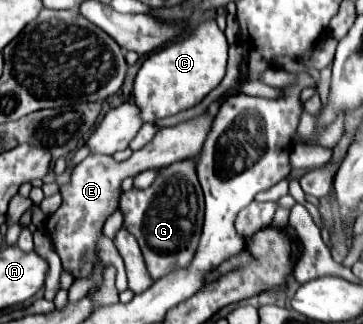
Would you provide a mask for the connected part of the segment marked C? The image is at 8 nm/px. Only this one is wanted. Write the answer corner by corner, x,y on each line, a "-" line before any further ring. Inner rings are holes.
203,20
185,36
175,38
161,50
149,54
135,78
133,100
143,122
155,122
199,104
225,76
227,38
215,20

